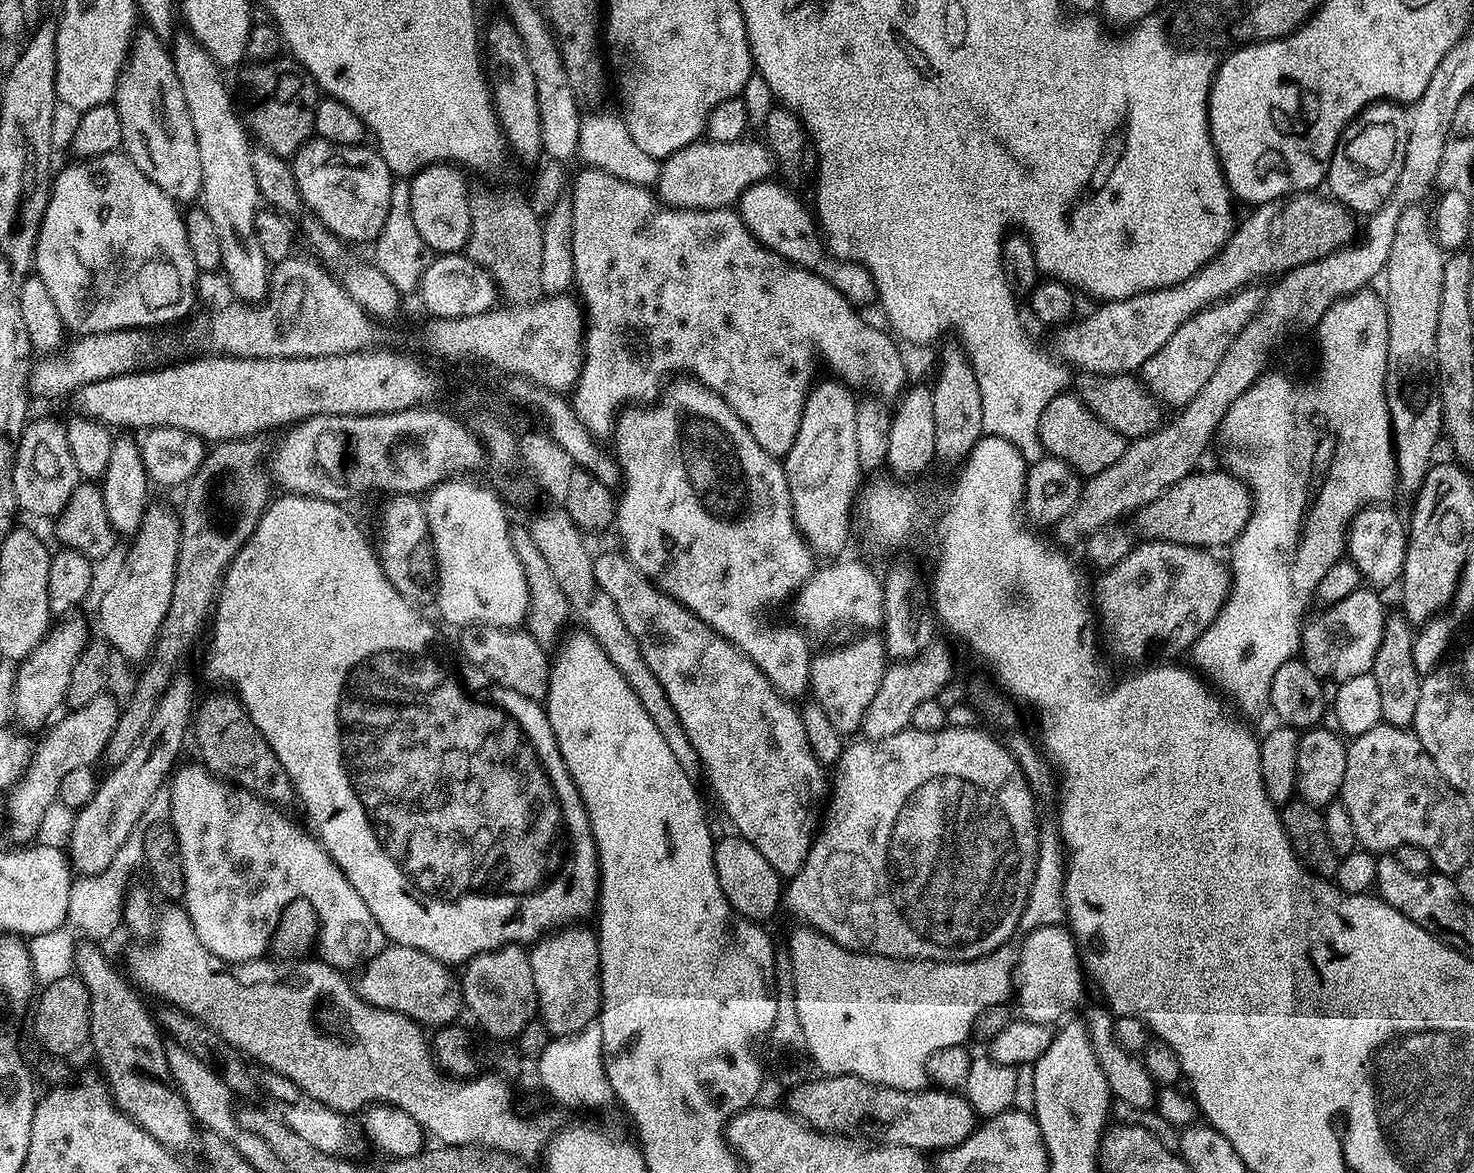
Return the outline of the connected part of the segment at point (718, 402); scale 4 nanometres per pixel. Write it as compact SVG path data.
M676 378L661 391L659 400L647 406L628 406L616 417L614 429L614 455L620 462L620 475L622 487L618 492L616 505L616 519L614 528L620 531L622 551L634 566L647 580L652 581L656 587L662 589L670 598L674 598L682 606L690 609L695 616L702 618L702 622L710 625L722 638L726 638L735 644L741 652L744 652L766 674L768 681L776 687L779 696L789 702L796 702L800 695L809 691L808 675L812 665L813 649L808 649L809 637L799 627L788 624L771 624L764 617L764 608L776 608L779 604L787 605L799 592L800 587L812 577L814 571L814 553L804 541L804 535L798 530L796 519L792 513L792 499L790 498L790 486L786 482L783 463L777 457L771 456L758 442L754 442L754 434L730 410L730 406L714 390L710 390L705 384L695 378Z

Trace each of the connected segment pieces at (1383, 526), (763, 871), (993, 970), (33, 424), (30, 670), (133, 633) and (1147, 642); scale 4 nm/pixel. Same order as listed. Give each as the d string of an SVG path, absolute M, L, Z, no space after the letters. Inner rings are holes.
M1382 503L1363 508L1352 519L1346 533L1347 555L1355 564L1356 569L1359 570L1361 577L1369 585L1380 590L1385 590L1384 588L1390 587L1392 583L1393 587L1403 577L1406 546L1408 545L1408 529L1405 517L1400 517L1394 509L1388 507L1392 506Z
M738 834L724 836L714 844L714 866L718 874L718 886L722 886L722 894L730 902L733 913L744 916L748 920L768 922L772 915L782 904L782 878L762 858L758 846L754 846L749 840L743 840Z
M800 926L800 929L789 938L786 949L792 960L794 1001L798 1010L799 1023L806 1034L806 1052L812 1055L814 1063L820 1067L819 1071L825 1076L857 1076L871 1084L890 1086L894 1090L907 1092L922 1092L929 1087L930 1081L926 1074L926 1062L930 1054L938 1050L946 1050L955 1044L963 1045L972 1034L974 1018L986 1010L986 1006L1005 1003L1013 995L1012 971L1014 952L1011 947L1005 946L986 954L977 960L966 962L946 962L945 960L899 960L889 956L877 956L871 952L852 952L828 936L816 931L811 926Z
M48 416L29 419L18 442L14 462L14 494L18 494L21 509L36 516L59 517L81 480L80 471L74 466L74 458L70 458L65 425Z
M64 618L53 623L44 641L26 659L19 661L15 669L12 711L15 723L21 729L29 730L28 728L36 728L44 723L47 725L53 719L52 711L64 704L66 686L70 686L74 662L78 662L78 654L82 654L90 639L87 626L80 620L72 619L76 618Z
M156 502L149 503L135 536L131 537L132 549L124 556L116 577L108 584L108 589L100 596L100 628L103 639L128 660L143 662L152 653L158 630L162 630L162 618L170 610L170 598L174 595L174 570L178 570L178 546L180 545L180 522L175 511Z
M1144 540L1137 543L1130 550L1130 554L1126 554L1126 558L1122 558L1122 562L1118 562L1118 566L1113 568L1105 568L1099 573L1100 576L1096 580L1096 604L1094 600L1094 608L1100 611L1100 620L1104 623L1104 632L1108 635L1108 648L1120 660L1125 660L1128 664L1139 665L1144 655L1148 652L1148 647L1151 646L1155 640L1164 640L1164 644L1172 652L1187 653L1192 647L1192 643L1202 635L1210 626L1210 622L1214 622L1214 618L1218 618L1218 614L1222 610L1222 606L1228 597L1228 589L1232 586L1232 577L1230 575L1230 568L1227 563L1224 564L1220 560L1215 560L1211 551L1203 548L1191 548L1185 544L1175 544L1174 542L1162 542L1161 540Z

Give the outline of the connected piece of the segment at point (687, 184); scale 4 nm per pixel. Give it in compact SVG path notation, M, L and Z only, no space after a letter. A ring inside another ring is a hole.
M751 138L735 140L732 143L714 143L699 140L661 161L657 171L656 193L669 208L680 209L720 209L735 205L743 192L750 186L765 181L775 171L775 157L766 144L754 142Z

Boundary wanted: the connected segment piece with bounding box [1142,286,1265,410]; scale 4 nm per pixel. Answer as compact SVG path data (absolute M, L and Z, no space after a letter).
M1245 286L1239 292L1225 296L1216 301L1211 308L1203 308L1198 314L1191 316L1178 330L1174 330L1174 338L1145 362L1142 369L1142 383L1161 405L1173 404L1173 409L1179 410L1189 404L1210 382L1218 362L1222 362L1222 354L1230 350L1230 342L1238 338L1238 334L1254 318L1264 300L1265 289L1260 286Z

